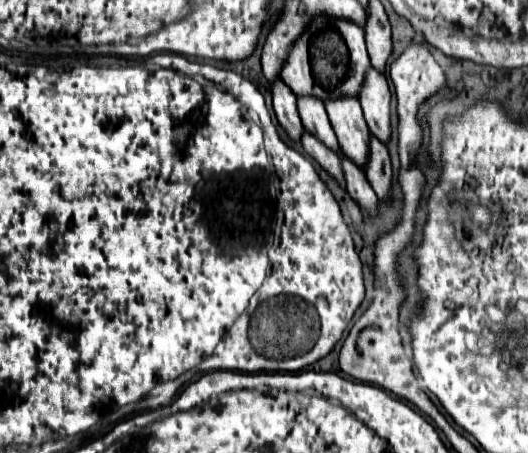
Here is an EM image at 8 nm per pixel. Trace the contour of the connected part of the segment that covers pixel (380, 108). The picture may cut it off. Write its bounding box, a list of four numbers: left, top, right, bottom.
[359,66,391,144]

